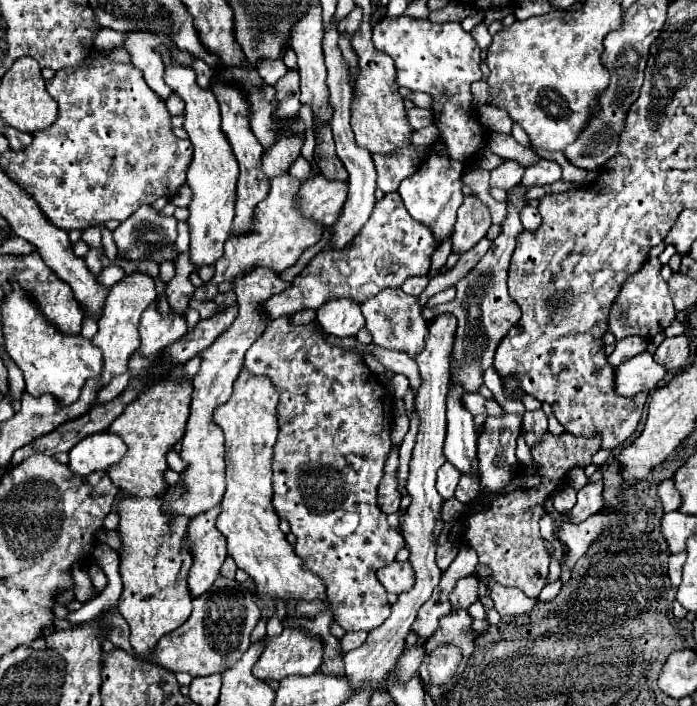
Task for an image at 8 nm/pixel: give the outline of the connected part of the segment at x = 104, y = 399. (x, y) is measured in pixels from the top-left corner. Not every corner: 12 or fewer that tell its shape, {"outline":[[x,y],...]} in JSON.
{"outline":[[130,375],[114,377],[96,397],[94,405],[116,399],[128,385]]}

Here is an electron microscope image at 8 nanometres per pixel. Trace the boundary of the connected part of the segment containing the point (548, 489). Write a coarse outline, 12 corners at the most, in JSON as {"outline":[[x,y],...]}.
{"outline":[[546,431],[482,511],[460,527],[506,587],[538,597],[550,555],[538,527],[598,433]]}

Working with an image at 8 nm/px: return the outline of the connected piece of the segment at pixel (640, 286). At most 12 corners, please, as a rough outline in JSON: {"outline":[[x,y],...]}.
{"outline":[[658,258],[614,299],[608,331],[652,339],[676,321]]}

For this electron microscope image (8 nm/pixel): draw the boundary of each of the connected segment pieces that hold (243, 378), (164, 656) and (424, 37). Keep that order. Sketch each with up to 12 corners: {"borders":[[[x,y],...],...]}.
{"borders":[[[240,371],[226,437],[228,555],[274,599],[316,599],[272,507],[278,393]],[[220,575],[152,659],[222,673],[250,645],[256,597]],[[376,21],[398,85],[430,93],[440,139],[400,183],[442,243],[488,131],[470,85],[480,47],[458,21]]]}

